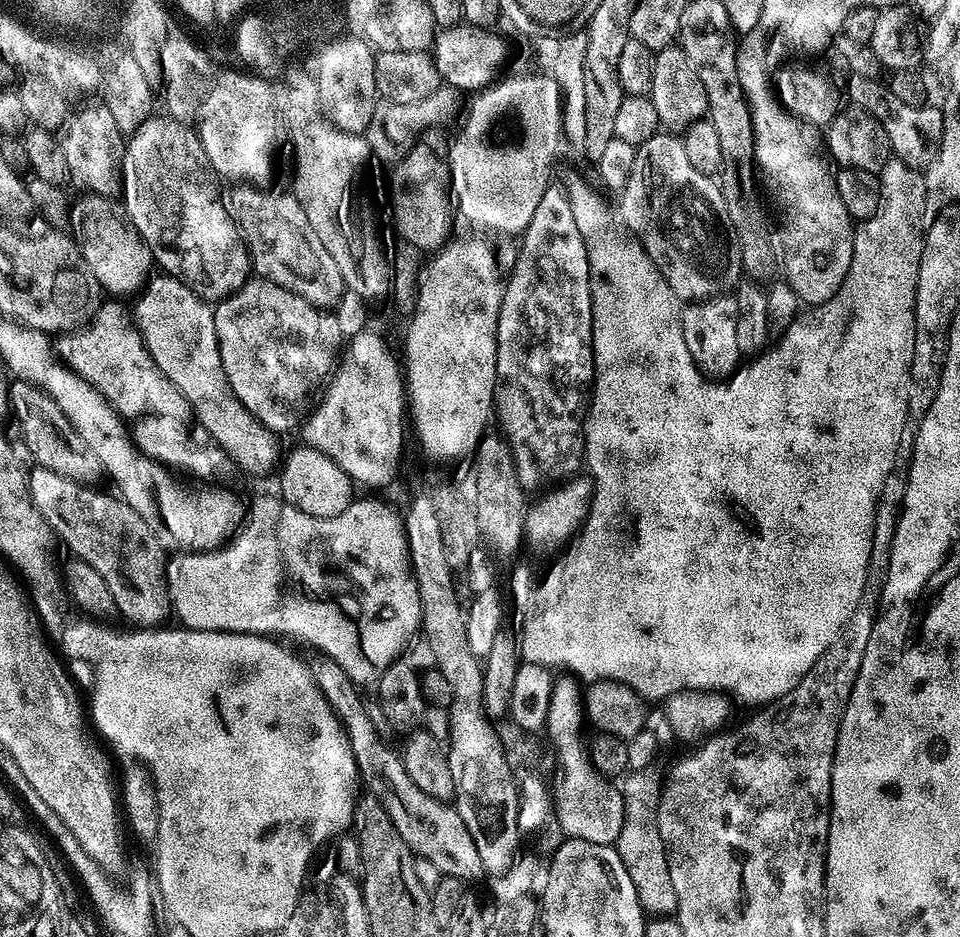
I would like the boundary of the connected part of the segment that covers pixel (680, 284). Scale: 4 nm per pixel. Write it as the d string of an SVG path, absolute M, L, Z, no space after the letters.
M657 134L638 145L630 182L619 193L619 219L631 230L646 254L656 263L662 278L680 302L701 302L727 296L741 283L744 276L742 254L734 234L734 222L726 210L719 183L713 177L694 170L686 155L683 139L676 134Z

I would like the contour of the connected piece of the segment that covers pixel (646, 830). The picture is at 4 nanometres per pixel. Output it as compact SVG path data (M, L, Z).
M646 767L629 771L623 777L624 821L614 847L622 858L622 866L626 866L626 874L630 874L630 882L634 882L634 890L638 890L638 902L645 913L652 918L668 918L676 911L676 895L668 877L668 859L656 825L662 776L652 771L651 767Z

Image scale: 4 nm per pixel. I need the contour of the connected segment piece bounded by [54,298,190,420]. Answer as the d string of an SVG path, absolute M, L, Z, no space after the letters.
M108 298L108 301L99 305L98 311L92 320L79 331L64 334L55 341L54 347L61 360L79 376L106 402L112 405L115 412L121 417L144 416L140 418L156 418L161 416L164 420L189 419L190 409L186 398L158 370L154 358L146 350L140 332L136 329L133 317L123 308L121 301Z

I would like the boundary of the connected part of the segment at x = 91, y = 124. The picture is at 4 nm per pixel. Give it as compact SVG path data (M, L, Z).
M88 108L69 119L62 132L62 145L66 158L67 179L76 188L89 188L94 196L116 198L122 192L125 137L114 126L107 108Z

